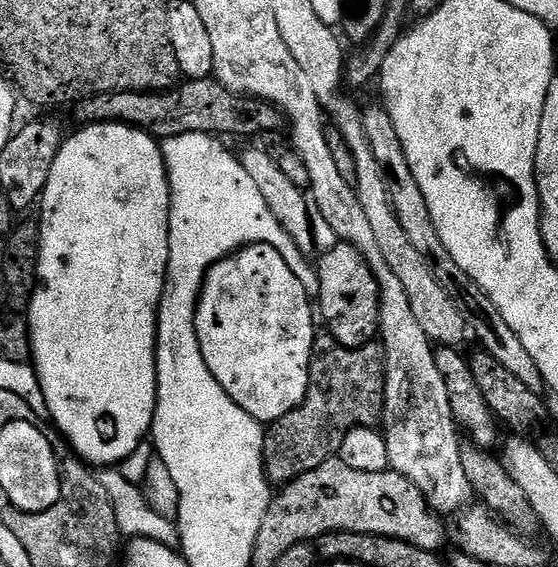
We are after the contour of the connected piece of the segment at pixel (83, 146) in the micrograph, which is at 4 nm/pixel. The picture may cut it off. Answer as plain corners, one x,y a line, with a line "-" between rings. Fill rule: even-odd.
117,121
96,125
86,123
81,126
79,133
74,133
65,138
56,155
56,163
52,163
52,175
48,175
46,190
42,192
40,206
42,205
42,217
40,216
40,240
38,242
38,277
36,273
36,284
33,286
30,297
30,313
28,312
28,324
30,327
30,347
32,350
32,368
38,374
38,382
44,391
46,406
50,412
49,420
62,432
66,444
83,462
97,467
114,467
118,461
126,461
142,445
142,440
151,436
154,428
154,416
156,415
156,403
158,402
158,376
156,375
156,347
158,346
158,308
162,302
162,292
166,289
166,268
168,267
168,251
170,250
170,187
169,179
166,178
166,165
162,158
161,144
155,138
149,137
143,129
133,129
130,125
123,125

